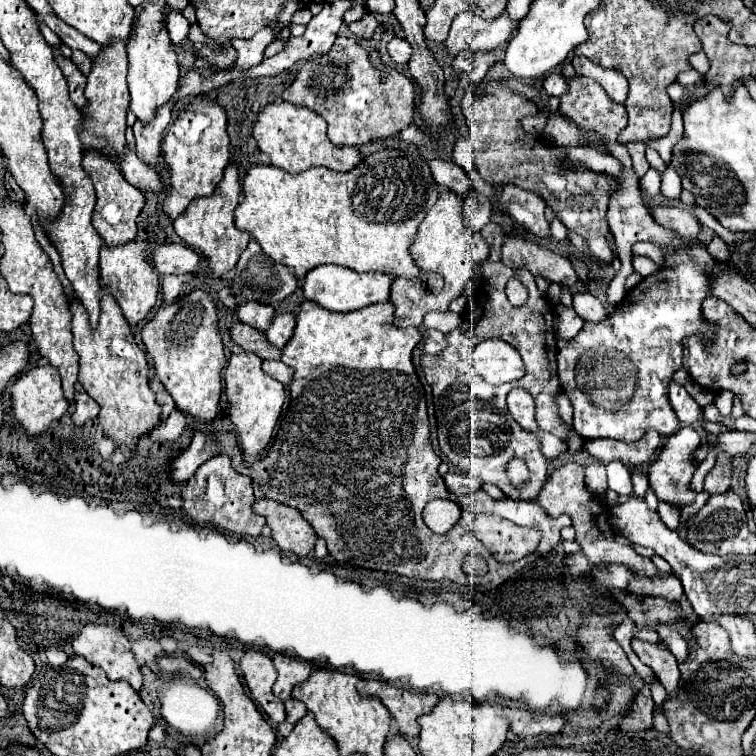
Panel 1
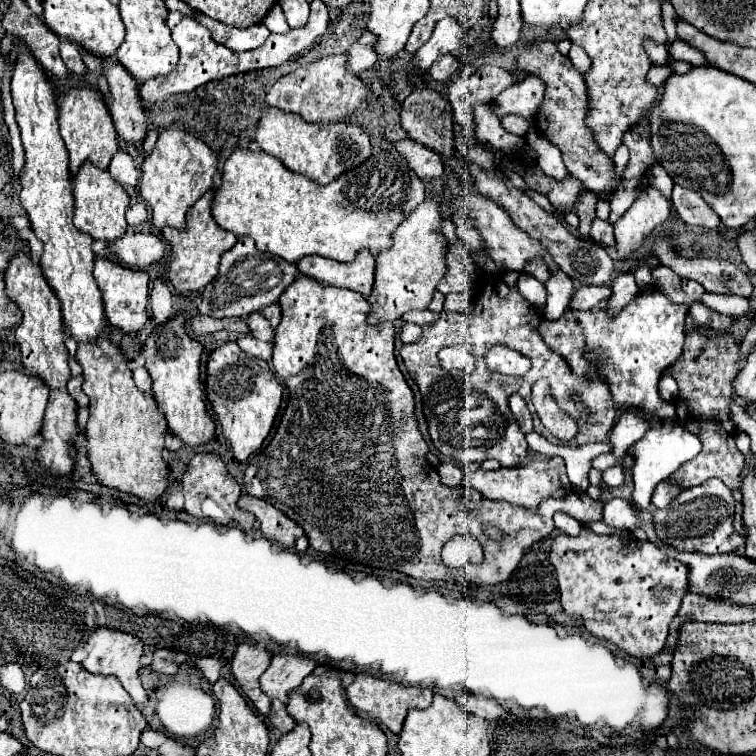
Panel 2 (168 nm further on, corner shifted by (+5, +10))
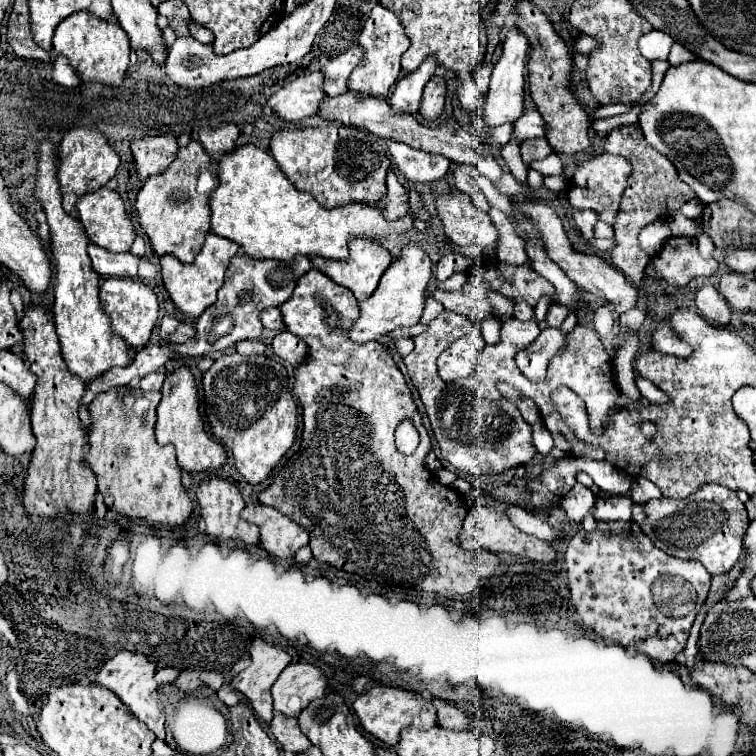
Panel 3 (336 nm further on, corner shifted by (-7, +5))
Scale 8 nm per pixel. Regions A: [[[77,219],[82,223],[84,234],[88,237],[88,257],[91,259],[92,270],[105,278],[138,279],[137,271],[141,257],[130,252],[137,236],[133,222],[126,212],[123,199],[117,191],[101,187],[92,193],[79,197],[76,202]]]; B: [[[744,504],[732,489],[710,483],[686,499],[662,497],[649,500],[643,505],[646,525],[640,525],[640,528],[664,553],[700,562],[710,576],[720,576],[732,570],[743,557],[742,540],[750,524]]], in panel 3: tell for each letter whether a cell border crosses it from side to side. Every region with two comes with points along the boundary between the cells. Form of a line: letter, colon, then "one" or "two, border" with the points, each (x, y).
A: two, border (89, 242), (91, 241), (110, 252), (129, 252)
B: one

